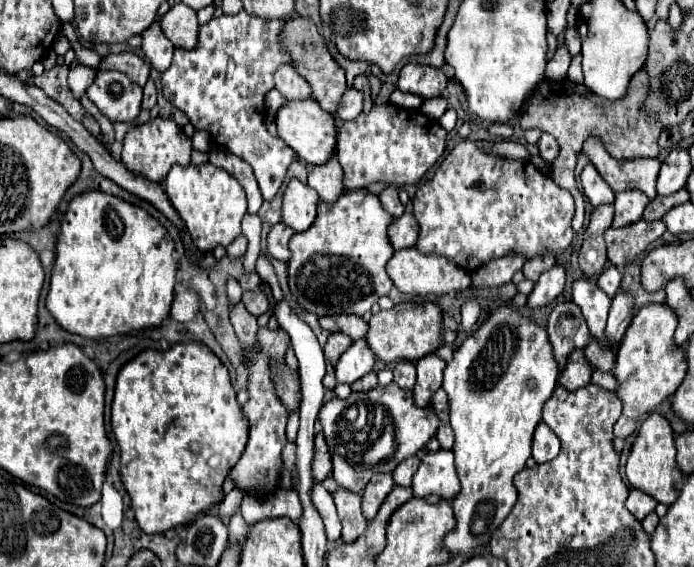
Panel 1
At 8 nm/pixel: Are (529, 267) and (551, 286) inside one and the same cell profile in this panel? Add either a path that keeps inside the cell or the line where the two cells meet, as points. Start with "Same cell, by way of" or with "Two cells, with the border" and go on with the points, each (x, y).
Two cells, with the border (535, 284), (536, 281), (538, 281), (538, 279), (540, 278), (540, 275), (542, 275), (542, 273), (549, 271), (552, 267), (555, 267), (559, 262)

